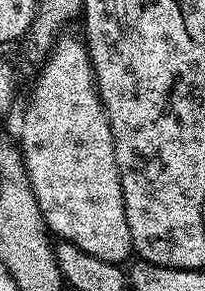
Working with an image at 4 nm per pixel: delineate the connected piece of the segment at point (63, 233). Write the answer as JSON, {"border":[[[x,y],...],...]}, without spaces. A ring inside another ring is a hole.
{"border":[[[70,32],[63,33],[54,39],[54,45],[50,47],[45,55],[46,63],[42,66],[42,71],[38,74],[38,79],[34,82],[34,91],[30,94],[30,103],[26,106],[26,115],[22,118],[22,142],[20,149],[22,159],[26,162],[26,174],[30,177],[30,187],[40,204],[42,219],[46,222],[47,231],[51,235],[57,236],[61,241],[76,244],[76,248],[84,248],[91,256],[96,256],[100,260],[108,260],[119,264],[125,263],[126,257],[132,254],[132,236],[128,228],[128,216],[124,212],[124,196],[122,195],[122,185],[118,175],[118,165],[114,155],[114,141],[112,140],[112,128],[106,115],[104,104],[98,95],[98,81],[94,78],[94,69],[90,63],[90,51],[86,49],[86,43],[81,37],[73,38]]]}

